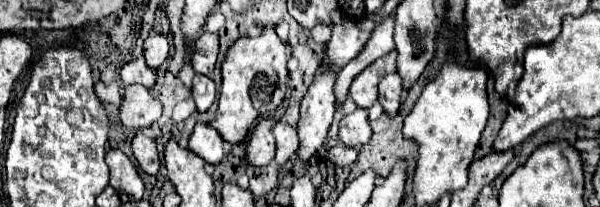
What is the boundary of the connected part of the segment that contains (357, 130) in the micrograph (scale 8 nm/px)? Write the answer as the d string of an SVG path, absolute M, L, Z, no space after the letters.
M356 109L350 115L344 115L340 121L340 139L346 147L364 145L372 137L372 129L368 125L368 111Z

